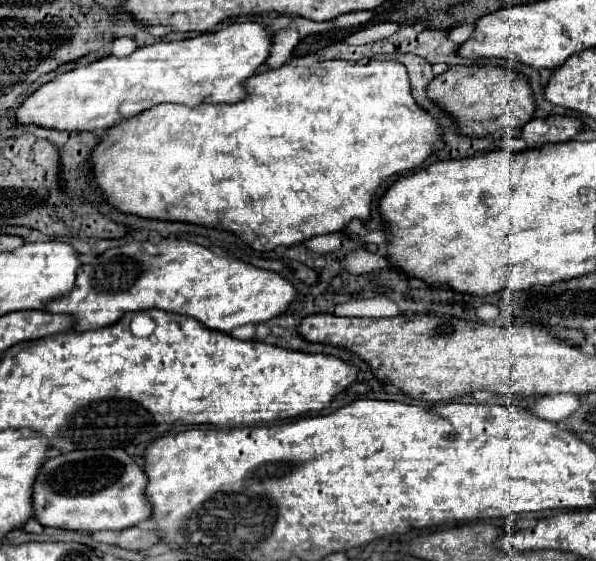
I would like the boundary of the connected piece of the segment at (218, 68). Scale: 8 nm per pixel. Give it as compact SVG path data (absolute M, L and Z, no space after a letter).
M230 23L218 31L202 33L182 41L162 41L146 47L138 47L126 57L102 57L90 65L80 65L66 71L52 81L40 85L32 95L28 95L16 109L18 125L38 125L56 131L104 131L116 121L134 117L160 103L178 103L186 107L196 107L200 103L236 103L246 97L242 83L264 65L270 55L272 35L258 23Z

